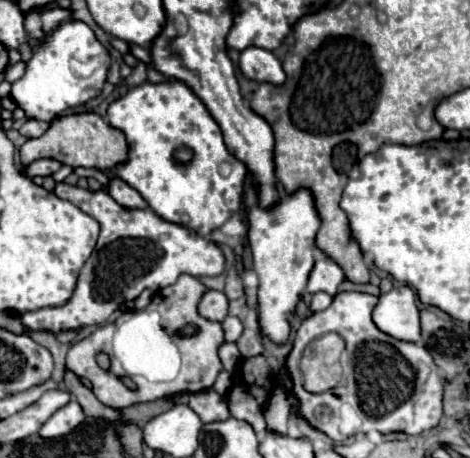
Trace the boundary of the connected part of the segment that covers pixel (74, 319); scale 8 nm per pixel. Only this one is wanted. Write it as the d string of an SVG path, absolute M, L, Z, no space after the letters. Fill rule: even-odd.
M57 182L55 194L73 202L101 226L97 244L85 262L73 296L63 306L45 306L19 314L21 322L31 330L77 330L83 326L101 326L125 302L133 302L145 288L153 292L177 282L181 274L195 278L217 276L223 272L225 258L219 246L193 230L165 222L151 208L127 208L117 204L105 190L85 190L65 182Z

